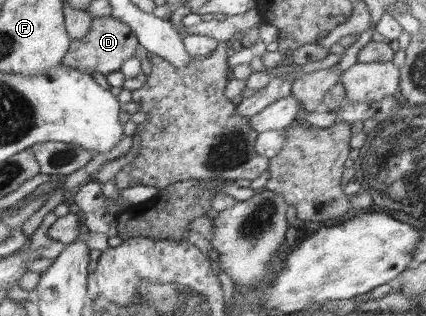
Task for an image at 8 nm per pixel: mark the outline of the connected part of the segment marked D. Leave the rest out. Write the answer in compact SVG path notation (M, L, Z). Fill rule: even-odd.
M112 16L93 17L87 35L84 38L71 39L68 52L62 62L64 65L80 69L83 72L88 72L88 74L104 76L109 72L120 71L120 66L124 64L125 60L135 57L134 54L136 54L138 45L135 32L132 32L130 26L125 22Z

